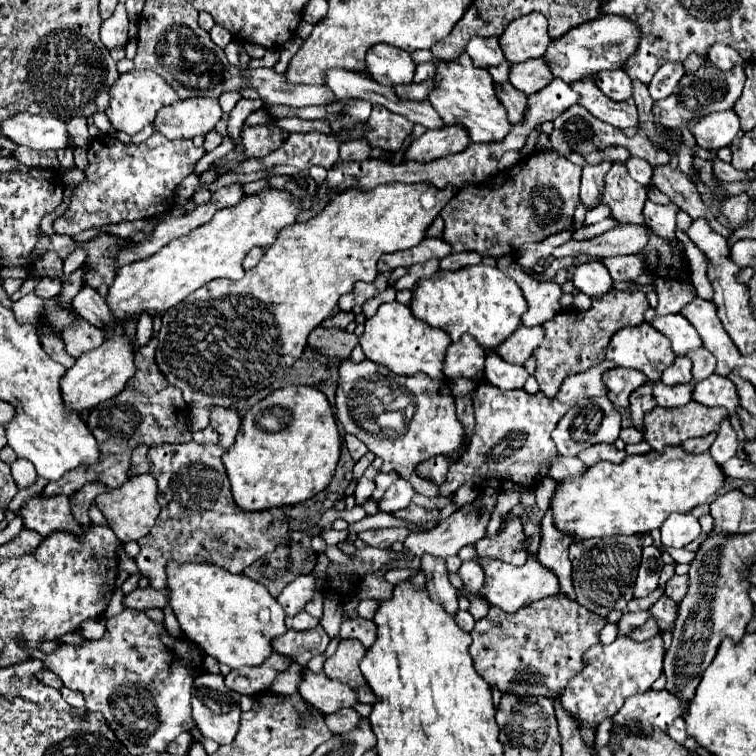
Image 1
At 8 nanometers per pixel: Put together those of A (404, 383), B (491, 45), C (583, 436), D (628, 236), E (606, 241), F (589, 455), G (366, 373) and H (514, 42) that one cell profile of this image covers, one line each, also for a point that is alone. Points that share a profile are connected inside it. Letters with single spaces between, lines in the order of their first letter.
A G
B
C
D E
F
H

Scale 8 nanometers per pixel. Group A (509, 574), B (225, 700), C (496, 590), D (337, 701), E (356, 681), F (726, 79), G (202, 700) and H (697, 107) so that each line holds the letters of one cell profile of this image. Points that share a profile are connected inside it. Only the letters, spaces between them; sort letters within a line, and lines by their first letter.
A C
B G
D
E
F H

